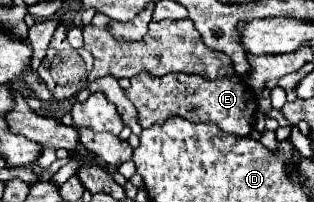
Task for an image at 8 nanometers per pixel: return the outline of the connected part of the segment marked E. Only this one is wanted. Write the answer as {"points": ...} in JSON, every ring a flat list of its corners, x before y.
{"points":[[142,73,132,77,132,85,126,89,126,97,134,103,138,111,138,123,146,129,150,125,162,125,170,117,182,117,190,123,212,123,226,133,250,135,254,129,254,113,258,111,258,101,254,91,244,83,244,79,214,79,208,81,202,75,168,73,162,77]]}

